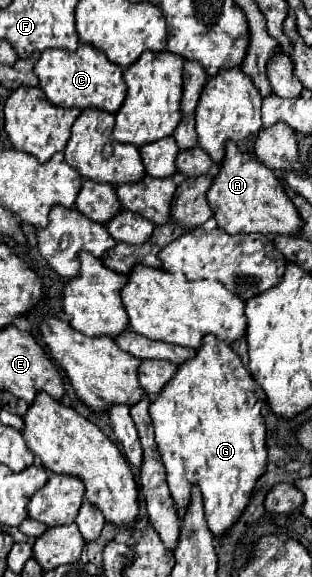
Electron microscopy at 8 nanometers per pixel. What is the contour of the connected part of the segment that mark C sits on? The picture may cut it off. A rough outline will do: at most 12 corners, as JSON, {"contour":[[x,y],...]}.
{"contour":[[81,44],[45,50],[39,88],[61,108],[115,114],[121,66]]}

